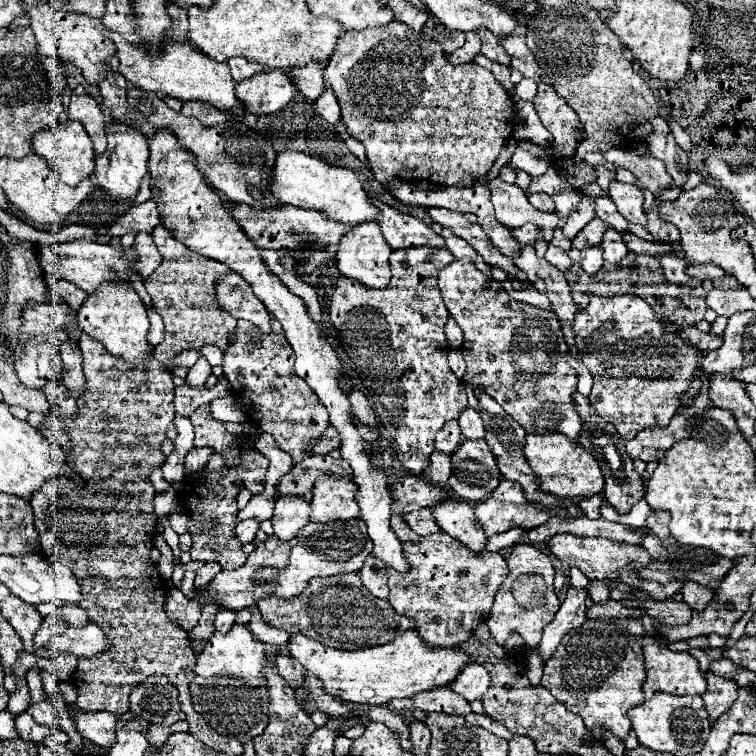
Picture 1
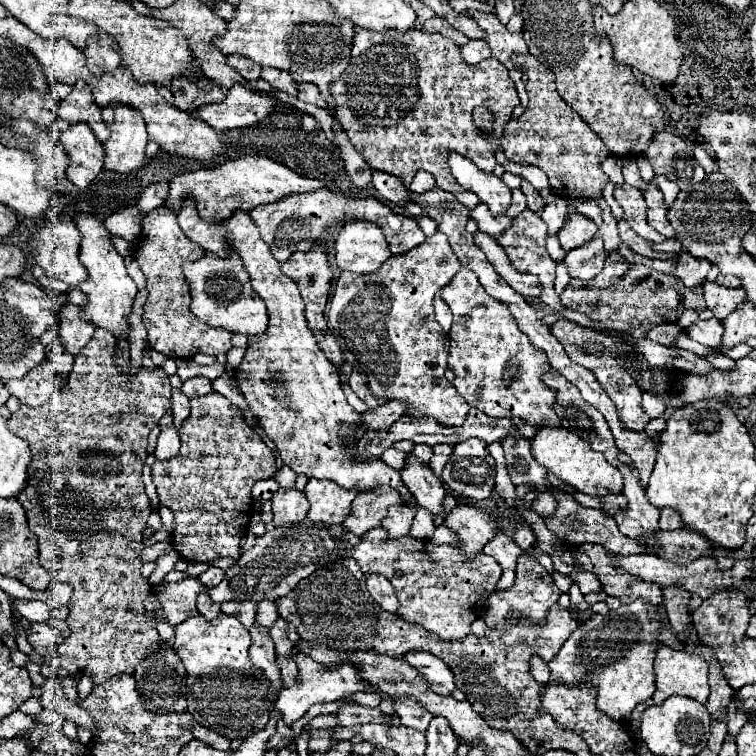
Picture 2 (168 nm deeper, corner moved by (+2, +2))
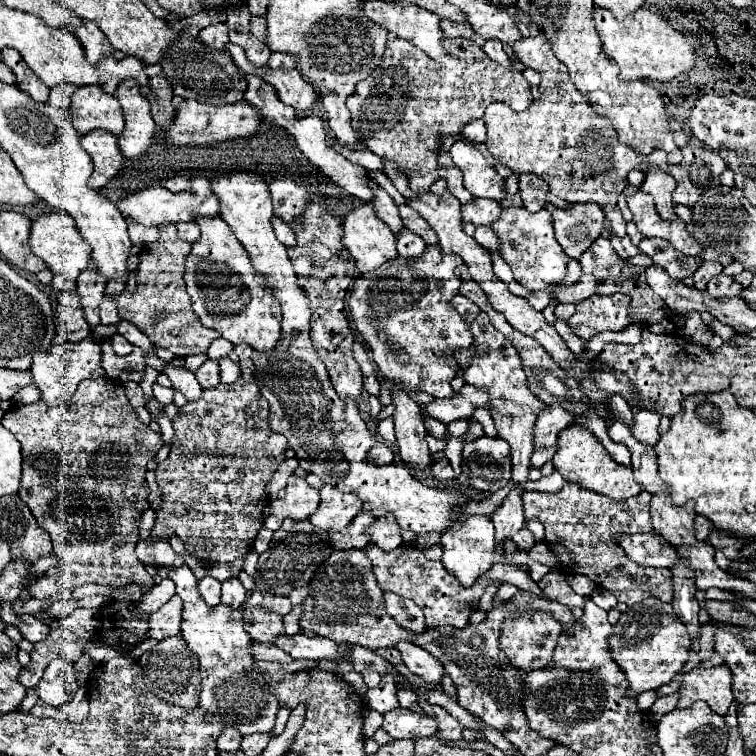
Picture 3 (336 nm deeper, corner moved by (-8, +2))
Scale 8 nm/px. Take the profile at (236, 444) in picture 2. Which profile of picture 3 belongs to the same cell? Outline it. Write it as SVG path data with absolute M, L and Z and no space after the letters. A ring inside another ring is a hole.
M245 343L235 345L241 367L239 381L233 385L217 385L215 389L205 389L197 401L191 401L179 409L179 415L173 421L175 437L169 457L155 469L157 485L163 493L163 505L157 511L157 523L151 531L151 537L167 539L171 535L177 535L183 541L185 549L205 563L231 563L251 551L253 541L265 521L263 509L269 505L265 485L285 459L283 453L287 449L287 439L269 427L269 409L255 383L251 351L253 349Z

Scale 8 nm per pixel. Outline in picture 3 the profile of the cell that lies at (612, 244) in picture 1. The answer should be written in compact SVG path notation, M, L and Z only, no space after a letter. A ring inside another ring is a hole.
M543 35L525 37L513 45L519 61L539 71L539 99L523 113L509 111L501 101L493 101L483 115L487 125L487 149L511 167L513 173L535 173L549 185L551 193L571 203L597 203L609 213L609 223L617 235L625 235L625 219L617 207L617 195L627 187L627 173L641 169L645 157L631 147L621 145L615 137L615 129L603 117L599 117L575 89L567 75L567 67L551 53L551 45Z

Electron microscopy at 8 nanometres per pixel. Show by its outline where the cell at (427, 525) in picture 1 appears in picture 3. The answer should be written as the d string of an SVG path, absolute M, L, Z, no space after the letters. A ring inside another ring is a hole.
M389 513L387 517L379 517L375 525L371 525L371 543L379 545L383 551L391 551L399 545L403 545L401 527L395 521L395 517Z

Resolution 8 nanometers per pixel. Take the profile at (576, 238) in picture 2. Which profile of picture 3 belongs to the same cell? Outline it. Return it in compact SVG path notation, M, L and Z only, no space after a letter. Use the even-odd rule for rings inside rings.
M575 203L569 209L553 211L553 227L563 251L569 257L579 259L581 253L589 249L599 235L603 235L605 213L599 205Z

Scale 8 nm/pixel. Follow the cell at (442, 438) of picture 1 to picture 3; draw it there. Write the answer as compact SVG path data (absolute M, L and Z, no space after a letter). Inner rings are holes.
M443 457L443 459L435 461L435 465L431 467L431 475L433 475L433 477L437 477L439 481L451 481L451 479L455 477L455 473L453 473L451 463L449 463L449 459L447 459L447 457Z

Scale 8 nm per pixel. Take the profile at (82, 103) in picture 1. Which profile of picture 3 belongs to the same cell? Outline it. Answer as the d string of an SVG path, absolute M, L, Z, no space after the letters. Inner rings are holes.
M83 85L73 93L71 119L79 133L105 129L113 135L121 135L125 127L119 103L113 95L107 95L101 85Z

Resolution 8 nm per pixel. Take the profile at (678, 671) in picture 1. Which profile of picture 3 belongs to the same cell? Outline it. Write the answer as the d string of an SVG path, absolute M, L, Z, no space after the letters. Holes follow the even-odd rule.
M727 665L699 667L681 675L677 709L693 705L693 701L705 701L715 713L725 715L731 701L731 673Z

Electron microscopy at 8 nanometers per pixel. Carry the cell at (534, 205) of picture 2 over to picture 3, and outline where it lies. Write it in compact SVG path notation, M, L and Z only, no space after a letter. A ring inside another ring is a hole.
M521 173L519 175L519 195L523 199L523 207L531 213L541 211L543 207L547 207L547 183L533 175L533 173Z

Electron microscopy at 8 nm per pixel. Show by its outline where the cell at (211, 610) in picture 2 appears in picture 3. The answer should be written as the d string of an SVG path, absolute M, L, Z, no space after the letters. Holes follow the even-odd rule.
M201 577L197 581L197 589L209 607L217 607L221 603L221 583L213 577Z

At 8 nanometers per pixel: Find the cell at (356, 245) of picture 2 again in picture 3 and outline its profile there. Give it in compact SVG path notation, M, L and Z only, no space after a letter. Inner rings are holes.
M369 203L353 209L345 217L343 233L343 245L361 273L371 273L387 259L397 257L395 235L379 221L379 217L375 217Z

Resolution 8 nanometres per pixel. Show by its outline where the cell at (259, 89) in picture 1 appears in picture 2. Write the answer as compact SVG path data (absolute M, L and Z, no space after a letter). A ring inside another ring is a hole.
M233 85L221 103L201 105L191 117L205 121L215 131L231 131L263 121L273 111L275 103L277 99L271 93L249 91L243 85Z

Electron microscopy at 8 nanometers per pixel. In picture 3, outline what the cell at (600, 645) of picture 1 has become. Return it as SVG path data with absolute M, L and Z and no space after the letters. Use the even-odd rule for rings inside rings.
M655 597L645 599L643 603L629 607L627 613L621 613L613 629L619 629L619 633L613 633L607 639L609 651L629 681L627 697L637 697L643 691L655 691L681 673L689 657L691 637L685 623L673 611L671 603L663 603Z

